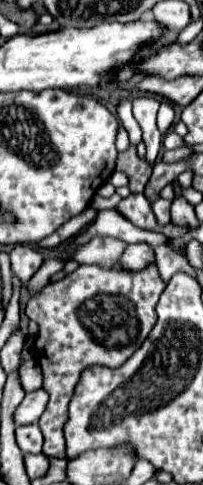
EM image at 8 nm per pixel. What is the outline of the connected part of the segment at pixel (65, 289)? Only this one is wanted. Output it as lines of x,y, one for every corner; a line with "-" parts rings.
119,263
109,269
101,265
79,265
73,273
65,275
61,281
49,283
45,291
33,295
27,303
25,315
39,325
39,335
35,341
37,363
43,369
43,389
49,393
49,403
45,413
39,419
41,433
45,437
43,453
49,457
65,457
65,439
63,425
67,421
67,405
73,395
73,389
79,381
79,375
89,365
105,365
119,367
123,365
147,339
149,331
155,325
155,305
165,289
165,283
159,277
157,265
149,263
139,271
125,271

